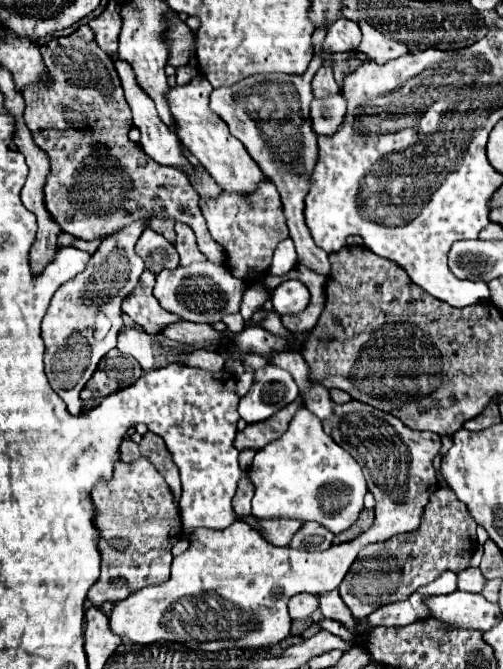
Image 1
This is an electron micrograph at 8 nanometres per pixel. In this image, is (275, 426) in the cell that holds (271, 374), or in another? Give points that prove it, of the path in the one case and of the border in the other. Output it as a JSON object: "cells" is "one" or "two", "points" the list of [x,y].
{"cells":"two","points":[[248,424],[266,421],[266,419],[278,413],[280,409],[285,409],[286,405],[297,401],[299,396]]}

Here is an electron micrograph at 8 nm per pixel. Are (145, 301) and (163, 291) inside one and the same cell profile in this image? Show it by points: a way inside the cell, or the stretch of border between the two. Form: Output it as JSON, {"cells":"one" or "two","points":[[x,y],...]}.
{"cells":"two","points":[[155,274],[154,297],[156,297],[158,303],[167,312],[175,313],[175,316],[180,316],[183,320]]}

